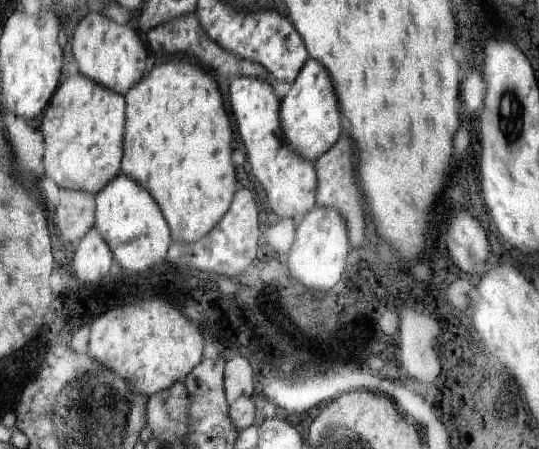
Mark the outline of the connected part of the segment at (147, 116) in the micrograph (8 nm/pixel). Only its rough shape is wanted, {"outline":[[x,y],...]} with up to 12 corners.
{"outline":[[175,59],[124,95],[125,175],[173,242],[239,185],[215,81]]}

